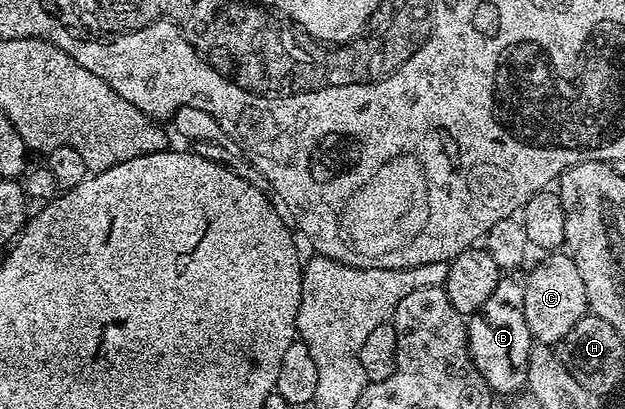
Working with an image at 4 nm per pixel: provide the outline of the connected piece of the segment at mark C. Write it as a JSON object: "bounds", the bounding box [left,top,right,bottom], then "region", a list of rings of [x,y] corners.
{"bounds":[523,251,589,347],"region":[[[553,251],[545,257],[529,273],[529,278],[524,278],[525,294],[523,295],[523,311],[527,315],[527,327],[530,338],[534,342],[550,347],[556,346],[558,341],[579,323],[579,319],[586,316],[589,308],[587,299],[587,287],[583,287],[583,275],[579,275],[579,267],[575,267],[573,258],[565,251]]]}

